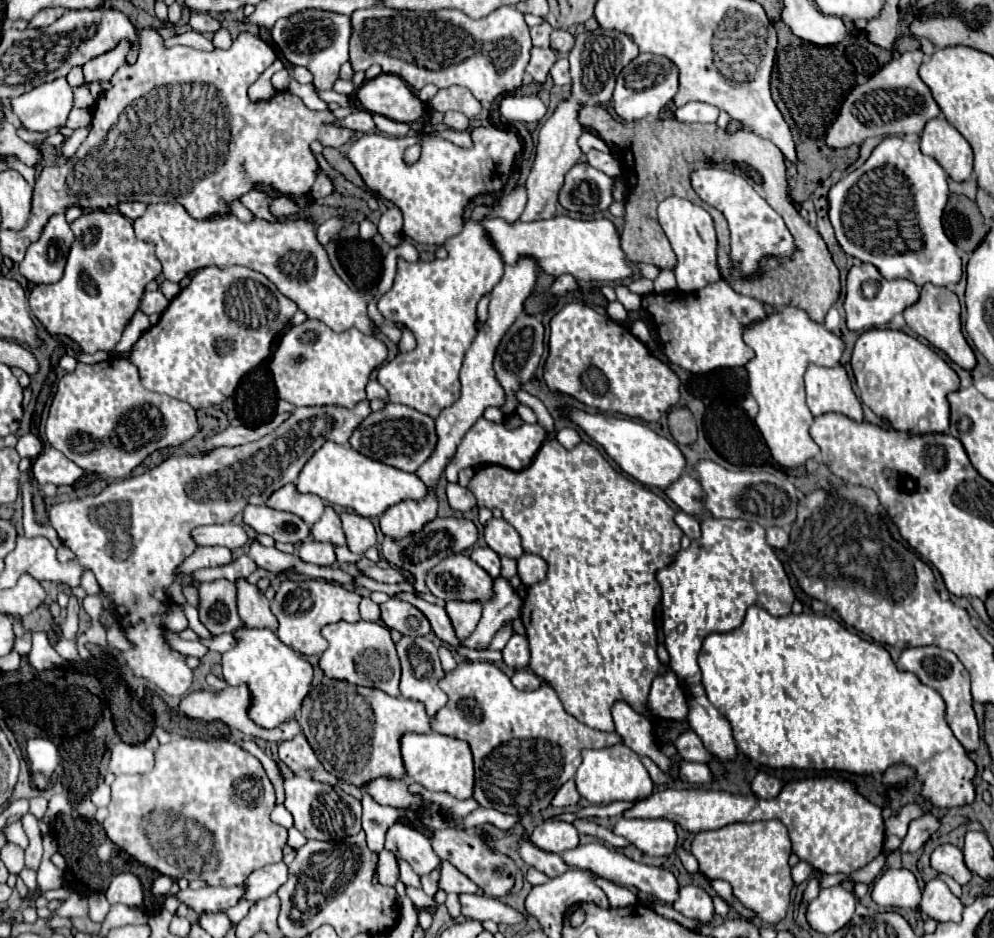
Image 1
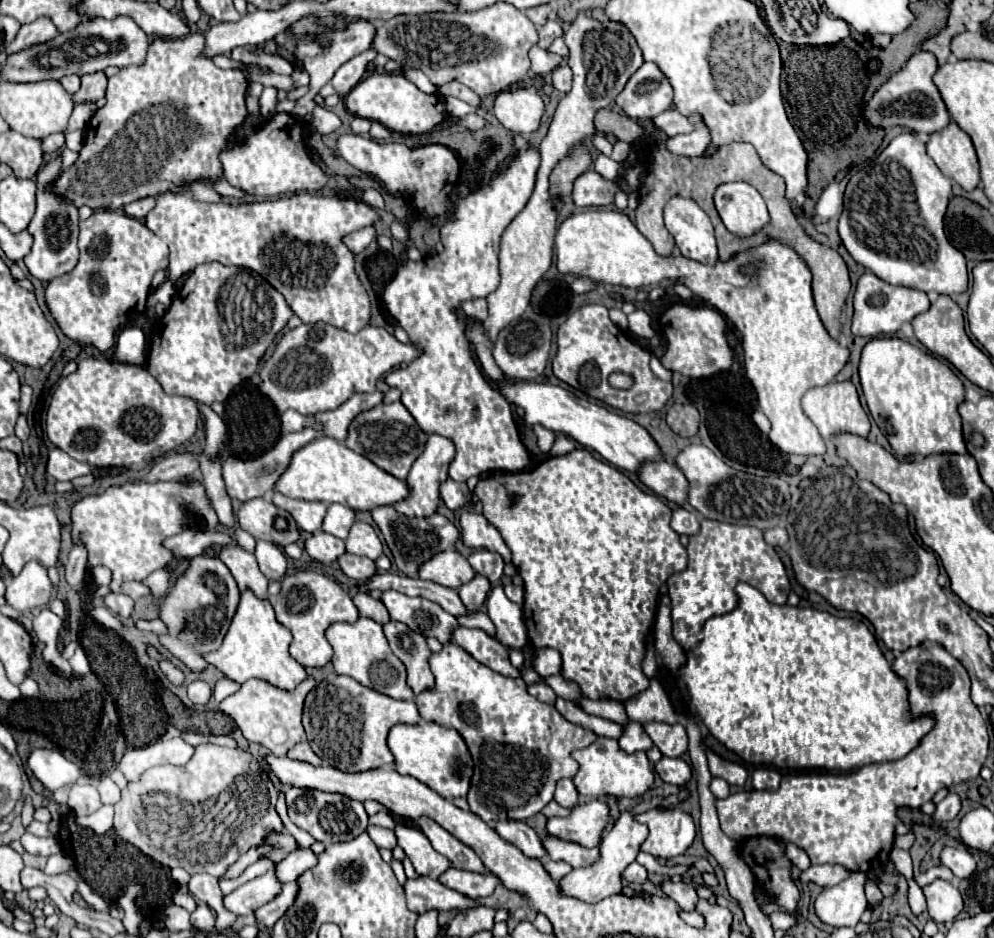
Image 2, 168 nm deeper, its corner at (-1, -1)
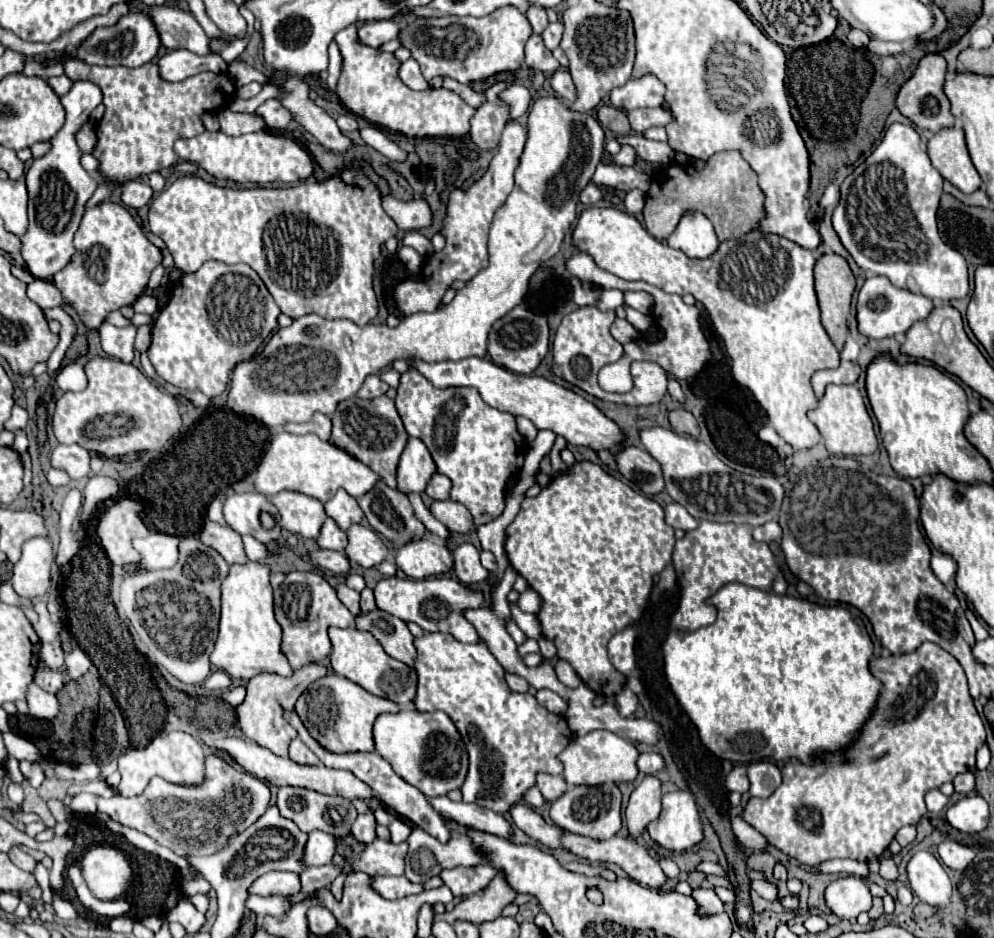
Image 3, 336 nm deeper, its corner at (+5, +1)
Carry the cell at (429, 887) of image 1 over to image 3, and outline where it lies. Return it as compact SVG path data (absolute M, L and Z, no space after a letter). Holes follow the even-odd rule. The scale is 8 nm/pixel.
M395 818L395 820L389 825L391 841L395 844L405 841L411 833L411 830L411 827L405 822L402 822L399 818Z

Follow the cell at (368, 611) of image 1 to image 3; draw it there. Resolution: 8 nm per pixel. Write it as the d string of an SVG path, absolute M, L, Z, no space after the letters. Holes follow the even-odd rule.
M339 584L337 586L337 594L339 594L339 600L349 608L349 612L355 616L359 612L359 594L355 590L351 590L349 586L345 584Z

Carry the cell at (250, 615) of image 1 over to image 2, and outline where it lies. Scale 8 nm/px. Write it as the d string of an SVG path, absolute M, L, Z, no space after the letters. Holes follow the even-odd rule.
M231 542L231 546L223 546L219 558L225 562L225 566L231 570L233 578L237 580L239 588L251 588L257 596L267 596L267 578L261 574L257 560L251 552L243 550L239 544Z

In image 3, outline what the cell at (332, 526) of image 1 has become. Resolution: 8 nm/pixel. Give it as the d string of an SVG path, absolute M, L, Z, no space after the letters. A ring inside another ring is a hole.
M339 490L327 504L325 504L325 512L329 518L333 518L337 522L337 526L341 530L347 530L351 524L361 522L363 512L357 504L355 498L351 498L345 490Z

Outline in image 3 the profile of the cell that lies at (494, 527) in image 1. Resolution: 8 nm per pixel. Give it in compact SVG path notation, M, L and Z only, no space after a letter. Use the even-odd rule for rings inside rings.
M443 500L443 502L433 502L431 514L441 520L451 532L457 534L469 534L475 530L475 522L471 512L453 500Z

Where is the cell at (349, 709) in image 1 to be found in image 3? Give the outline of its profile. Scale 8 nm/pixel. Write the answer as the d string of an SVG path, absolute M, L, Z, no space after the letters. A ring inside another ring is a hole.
M327 674L309 684L309 688L299 696L295 704L297 716L303 720L309 734L329 752L349 754L349 752L375 752L373 742L373 724L383 712L399 712L401 706L393 700L379 698L359 684L337 676Z

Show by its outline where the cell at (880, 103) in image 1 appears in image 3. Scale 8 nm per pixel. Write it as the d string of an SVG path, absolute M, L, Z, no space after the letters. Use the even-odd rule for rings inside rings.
M925 54L913 76L899 88L897 98L895 98L895 106L897 110L907 116L917 128L925 128L931 132L939 132L941 128L949 128L955 124L953 114L949 112L949 100L943 94L943 82L945 82L945 58L939 54Z

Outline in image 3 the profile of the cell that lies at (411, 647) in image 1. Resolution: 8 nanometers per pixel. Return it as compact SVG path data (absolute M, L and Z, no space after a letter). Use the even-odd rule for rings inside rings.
M373 610L365 616L355 616L355 626L371 632L391 658L397 658L411 668L415 666L417 652L413 646L413 636L403 620L381 610Z

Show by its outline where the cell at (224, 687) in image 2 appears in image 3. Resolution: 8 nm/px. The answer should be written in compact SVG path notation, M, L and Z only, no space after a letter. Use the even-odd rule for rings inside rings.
M233 686L233 688L229 688L229 690L225 690L225 692L221 694L221 700L225 700L225 702L231 704L231 706L241 704L243 698L245 698L245 688L243 688L243 686Z

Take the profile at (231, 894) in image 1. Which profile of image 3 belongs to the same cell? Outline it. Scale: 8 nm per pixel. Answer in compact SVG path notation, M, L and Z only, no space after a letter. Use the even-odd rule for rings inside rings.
M267 872L259 876L251 886L249 894L257 896L289 896L293 892L299 892L299 874L295 872Z

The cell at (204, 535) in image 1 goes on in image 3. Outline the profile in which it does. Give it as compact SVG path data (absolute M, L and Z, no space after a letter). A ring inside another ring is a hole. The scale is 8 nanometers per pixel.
M154 531L147 538L133 540L133 546L141 554L143 570L171 568L179 558L179 538Z

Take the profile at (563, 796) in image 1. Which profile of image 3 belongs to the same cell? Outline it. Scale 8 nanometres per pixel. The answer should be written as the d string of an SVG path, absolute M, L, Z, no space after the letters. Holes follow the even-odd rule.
M539 774L537 776L537 788L541 790L543 798L547 802L557 800L567 792L567 782L563 776L551 776L551 774Z

